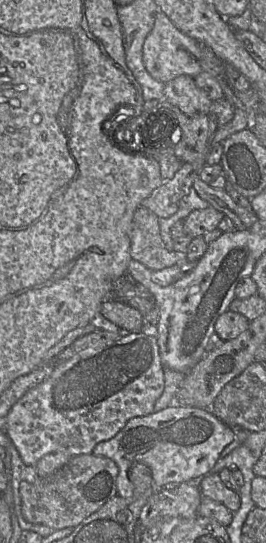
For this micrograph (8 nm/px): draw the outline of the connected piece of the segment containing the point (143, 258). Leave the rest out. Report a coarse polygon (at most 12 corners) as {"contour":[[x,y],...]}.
{"contour":[[134,213],[130,254],[151,271],[188,261],[166,249],[159,217]]}

